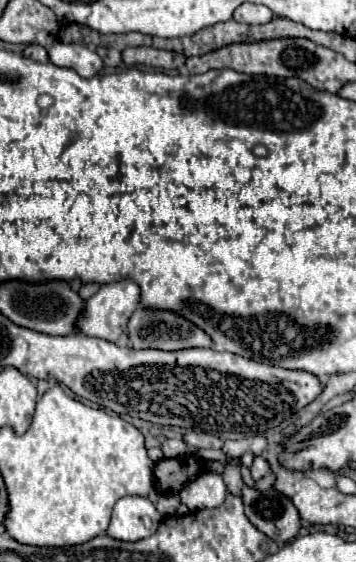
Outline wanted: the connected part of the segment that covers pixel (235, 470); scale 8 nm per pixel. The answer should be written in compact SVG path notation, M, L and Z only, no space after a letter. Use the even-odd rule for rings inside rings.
M227 466L225 472L223 472L223 480L227 484L227 490L231 490L233 494L239 494L243 496L243 502L245 502L245 514L247 518L251 520L251 524L261 530L265 536L269 536L271 540L275 540L277 544L287 544L289 540L293 540L301 528L301 518L299 518L299 512L297 508L293 506L293 502L283 496L281 492L277 490L267 490L267 492L257 492L249 486L243 484L241 480L241 474L239 474L239 466Z

